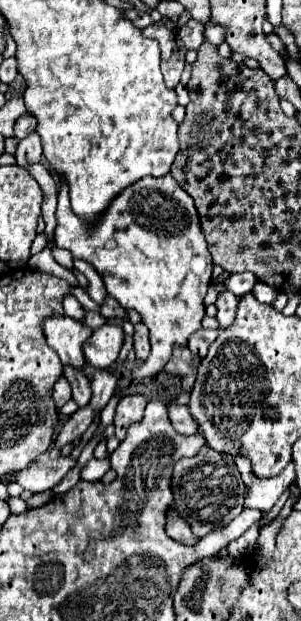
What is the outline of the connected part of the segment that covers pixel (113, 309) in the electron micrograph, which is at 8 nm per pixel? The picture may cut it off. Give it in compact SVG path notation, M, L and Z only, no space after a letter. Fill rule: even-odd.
M106 294L100 314L102 314L104 318L124 318L124 316L126 316L126 310L124 310L124 308L122 308L122 306L112 298L112 296Z

